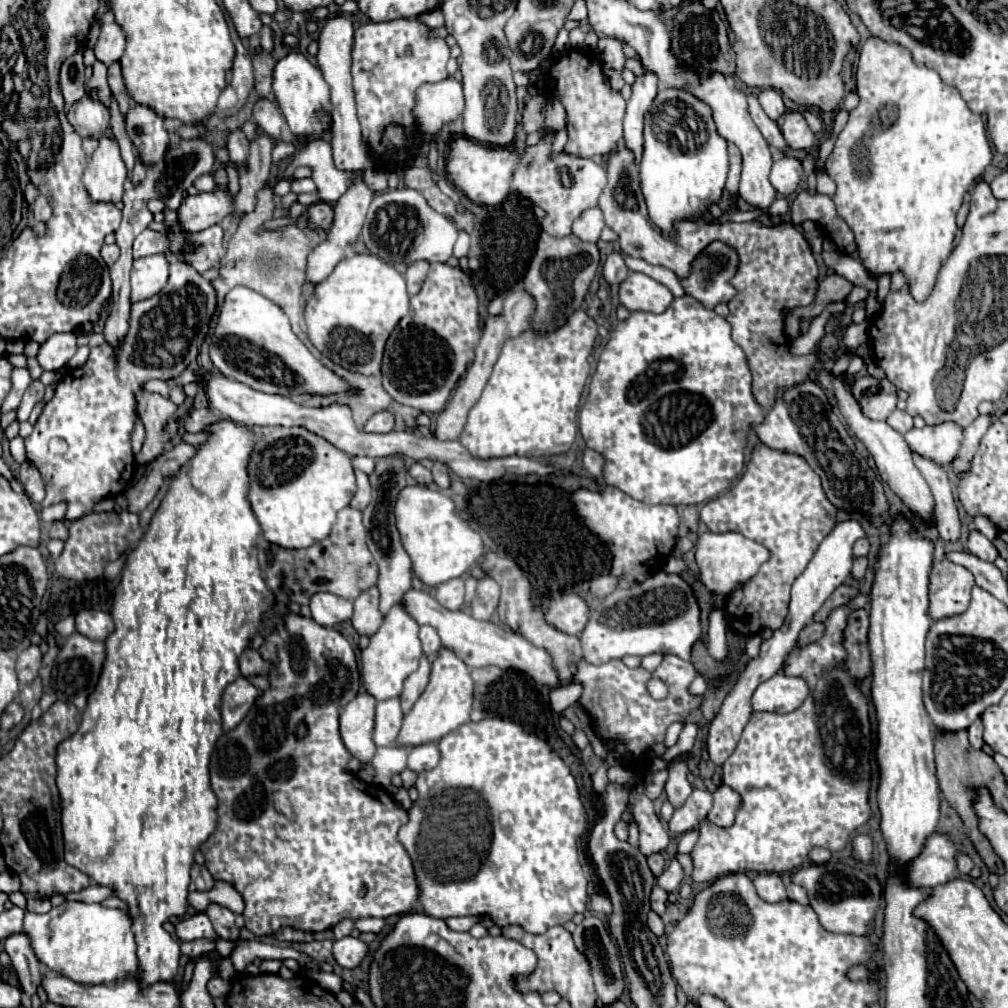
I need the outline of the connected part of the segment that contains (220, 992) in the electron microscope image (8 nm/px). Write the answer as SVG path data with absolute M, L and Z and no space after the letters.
M219 976L211 978L211 982L207 984L207 990L211 990L211 996L213 998L219 998L219 996L227 996L229 990L231 990L231 984Z

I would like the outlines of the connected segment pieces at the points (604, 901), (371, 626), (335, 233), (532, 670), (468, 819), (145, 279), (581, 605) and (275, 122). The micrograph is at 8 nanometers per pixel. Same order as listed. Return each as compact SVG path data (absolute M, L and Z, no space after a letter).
M593 894L589 906L591 906L591 910L595 910L595 912L603 912L603 914L606 914L607 916L612 913L611 900L609 900L605 894Z
M375 586L367 588L359 594L353 606L353 628L359 636L373 636L383 622L383 614L379 610L379 590Z
M355 180L351 184L351 188L347 190L347 194L339 198L339 202L335 206L335 220L333 220L333 226L331 226L327 238L309 254L309 262L307 262L307 280L309 282L313 282L313 284L323 282L331 274L331 270L345 258L345 248L357 240L373 196L375 194L365 186L363 180Z
M415 588L407 590L403 594L401 602L405 604L405 610L411 614L411 618L419 626L423 626L423 624L433 626L437 630L437 634L441 636L443 646L451 648L469 668L499 666L501 670L519 670L519 672L527 674L527 676L531 676L537 684L547 686L549 690L555 690L555 688L563 686L563 680L561 680L561 676L555 670L551 654L545 648L533 646L523 636L519 636L519 634L515 634L515 632L511 632L511 630L507 630L507 628L503 628L499 624L475 620L465 610L451 612L451 610L439 606L439 602L431 594L427 594L423 590L415 590Z
M487 718L481 722L469 722L469 724L459 726L451 734L443 736L437 742L437 748L441 754L439 764L431 772L419 774L419 778L415 782L419 800L409 810L409 822L399 830L399 842L409 852L411 860L413 860L415 874L419 878L419 888L421 888L419 902L421 902L423 910L433 918L491 916L497 926L521 926L525 932L531 932L531 934L545 934L549 928L563 926L565 922L569 922L577 912L585 912L587 902L589 902L589 892L587 892L589 880L579 864L577 838L585 832L587 820L585 820L583 804L579 800L575 778L571 776L565 762L551 750L551 746L545 740L525 732L519 724L513 724L513 722L507 722L501 718Z
M153 254L133 262L131 270L131 302L155 296L169 276L169 262L163 254Z
M579 594L553 598L547 610L547 622L551 622L551 626L567 634L583 632L587 620L589 620L589 606Z
M259 100L253 108L253 120L259 126L263 134L267 134L271 140L279 140L279 130L283 126L283 114L275 102Z

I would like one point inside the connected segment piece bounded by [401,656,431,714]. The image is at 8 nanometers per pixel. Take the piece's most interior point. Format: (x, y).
(414, 685)

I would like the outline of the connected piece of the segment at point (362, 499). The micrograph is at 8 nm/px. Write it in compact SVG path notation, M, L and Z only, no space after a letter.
M355 470L355 476L357 476L357 492L351 498L351 506L355 506L357 510L363 510L367 506L367 502L371 500L371 486L369 486L365 472Z

